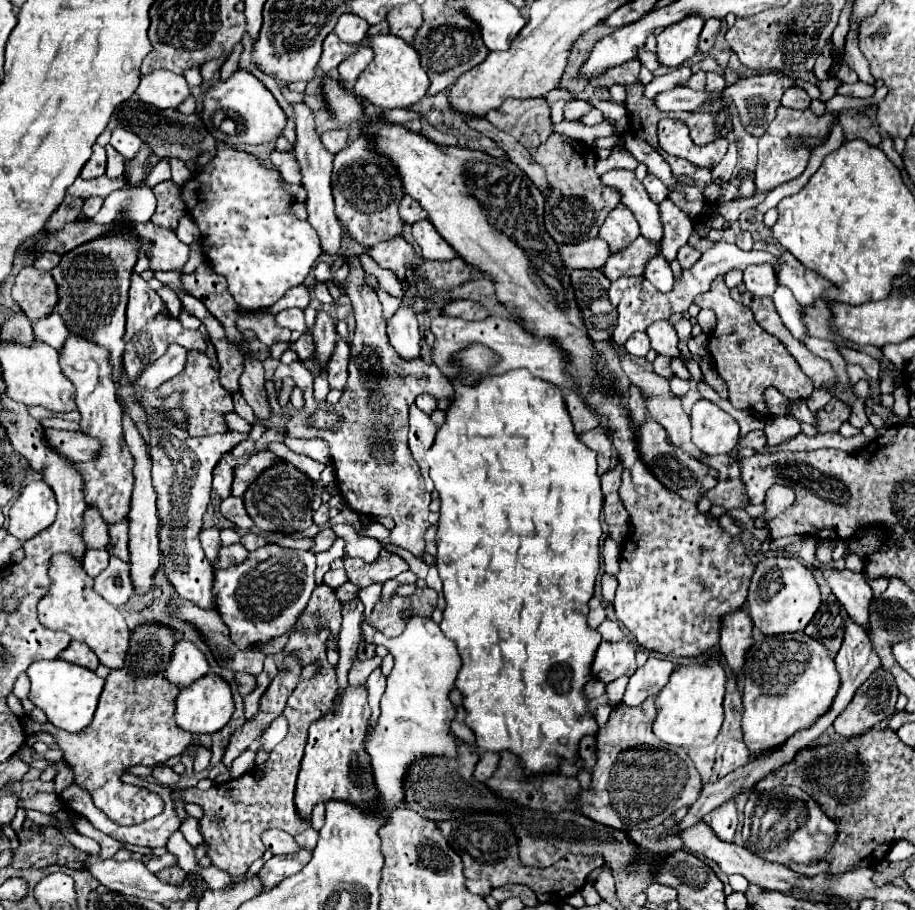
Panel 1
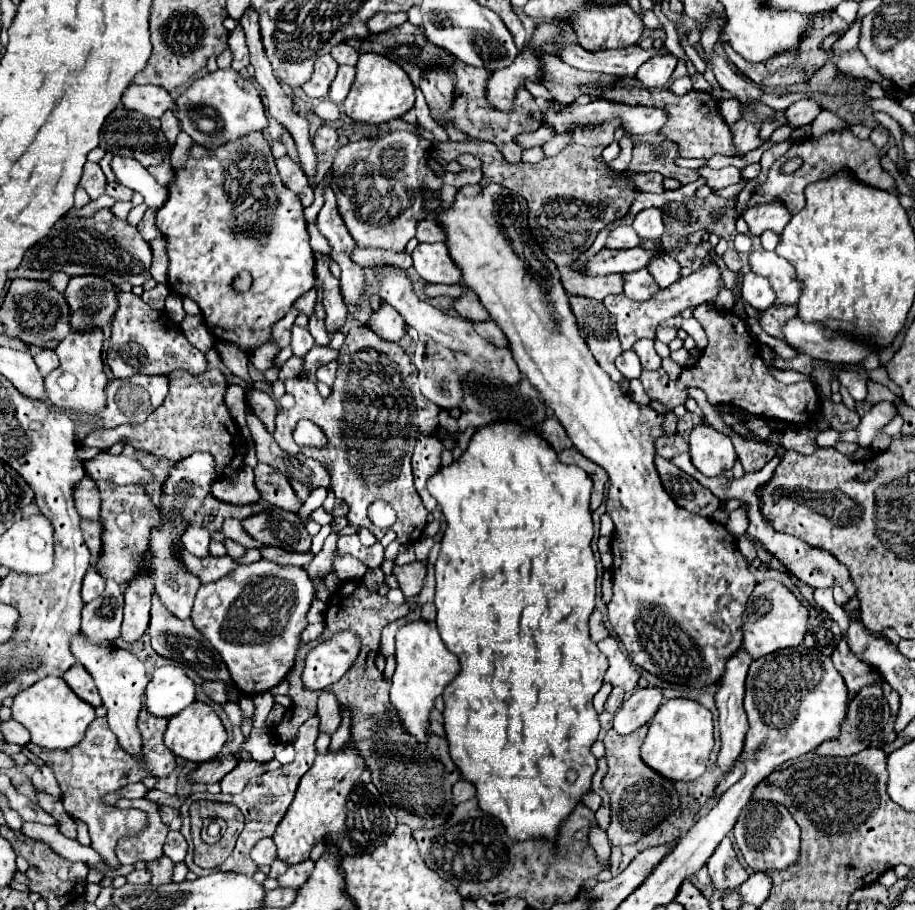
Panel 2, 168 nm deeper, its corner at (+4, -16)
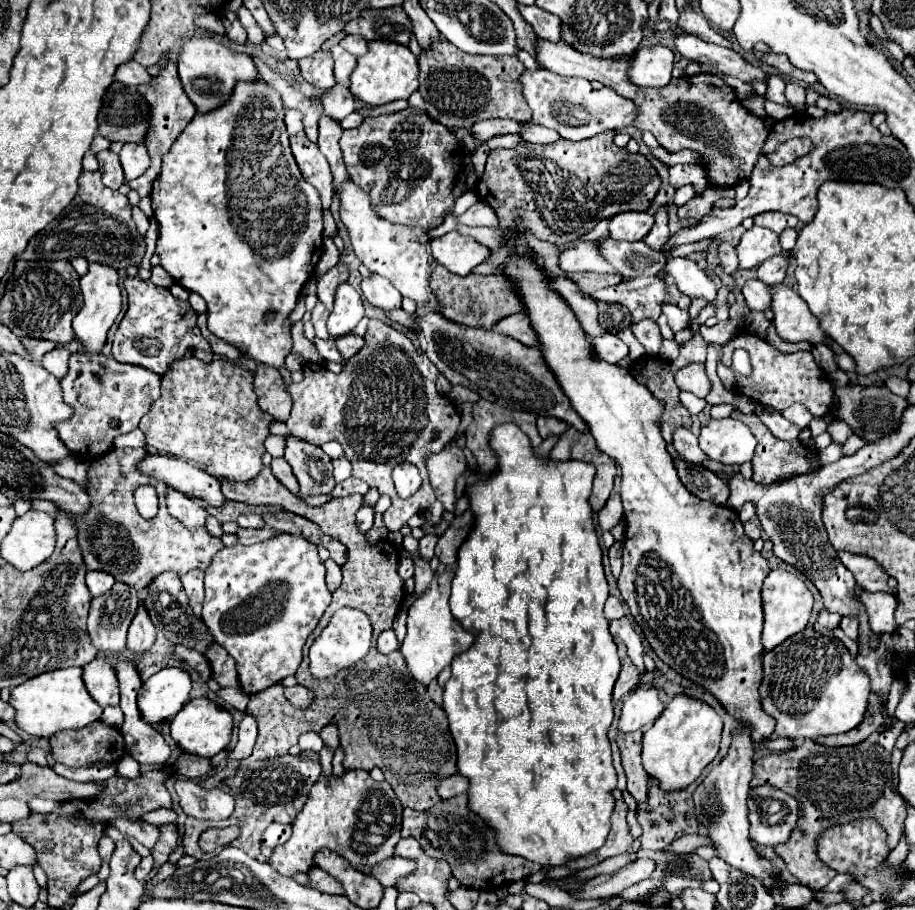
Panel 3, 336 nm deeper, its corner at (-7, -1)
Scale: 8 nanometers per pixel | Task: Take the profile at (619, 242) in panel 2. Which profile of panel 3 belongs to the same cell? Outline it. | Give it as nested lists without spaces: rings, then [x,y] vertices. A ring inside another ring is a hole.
[[[626,211],[610,219],[610,237],[616,241],[640,241],[648,235],[654,217],[646,211]]]

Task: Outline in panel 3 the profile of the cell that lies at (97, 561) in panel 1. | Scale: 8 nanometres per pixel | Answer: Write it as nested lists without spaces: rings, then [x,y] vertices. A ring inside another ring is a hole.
[[[90,571],[90,573],[86,573],[86,585],[88,585],[92,597],[98,597],[114,585],[114,577],[104,571]]]

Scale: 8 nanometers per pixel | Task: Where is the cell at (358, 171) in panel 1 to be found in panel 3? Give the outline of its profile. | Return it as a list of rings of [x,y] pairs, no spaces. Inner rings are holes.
[[[408,107],[404,111],[392,113],[392,115],[378,115],[378,117],[366,117],[364,123],[356,129],[344,129],[340,147],[344,153],[344,163],[348,169],[348,175],[352,181],[370,195],[374,211],[396,225],[410,225],[420,229],[436,227],[444,221],[444,213],[452,209],[452,187],[456,179],[460,177],[462,163],[464,163],[464,151],[452,131],[436,121],[432,121],[426,113]]]

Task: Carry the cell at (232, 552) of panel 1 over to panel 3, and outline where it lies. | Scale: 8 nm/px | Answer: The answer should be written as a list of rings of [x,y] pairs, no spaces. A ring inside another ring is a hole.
[[[114,449],[108,457],[92,461],[90,467],[90,489],[92,513],[88,517],[76,517],[80,525],[80,547],[88,571],[112,573],[116,581],[126,581],[138,591],[144,591],[160,573],[172,571],[184,575],[192,569],[206,569],[212,557],[224,549],[218,537],[212,537],[206,529],[188,529],[168,513],[166,495],[162,481],[140,475],[136,461],[148,453],[146,449]],[[140,485],[154,485],[160,495],[160,511],[152,519],[144,519],[134,505],[134,491]]]

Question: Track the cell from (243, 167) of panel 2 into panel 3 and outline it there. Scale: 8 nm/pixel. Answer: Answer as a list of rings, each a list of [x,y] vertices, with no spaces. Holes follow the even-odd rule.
[[[256,81],[256,85],[238,85],[236,95],[232,95],[232,101],[228,101],[228,105],[224,105],[222,109],[214,109],[212,113],[196,113],[192,123],[180,133],[180,137],[174,141],[170,151],[164,155],[162,171],[158,179],[154,181],[150,197],[152,197],[152,209],[156,215],[156,221],[160,223],[160,235],[158,235],[158,247],[156,247],[156,253],[160,255],[160,265],[176,279],[178,285],[186,287],[188,291],[196,291],[198,295],[206,299],[208,329],[216,337],[232,343],[234,347],[240,349],[240,353],[252,357],[258,363],[266,363],[270,367],[284,365],[284,359],[292,349],[288,315],[296,307],[302,287],[314,275],[316,265],[322,257],[322,203],[320,203],[318,191],[310,183],[304,181],[292,157],[292,151],[288,145],[288,133],[284,127],[284,107],[282,107],[280,95],[264,81]],[[244,195],[256,195],[254,201],[250,201],[246,209],[244,209]],[[268,311],[274,311],[272,321],[264,319]]]

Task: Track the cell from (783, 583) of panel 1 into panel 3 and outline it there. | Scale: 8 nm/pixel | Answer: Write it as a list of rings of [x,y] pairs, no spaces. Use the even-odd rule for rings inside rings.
[[[776,569],[776,571],[770,571],[764,581],[762,607],[764,607],[762,645],[766,651],[770,651],[776,645],[780,645],[784,639],[788,639],[790,635],[796,635],[806,629],[812,607],[814,607],[814,597],[812,597],[810,589],[806,587],[806,583],[802,579],[798,579],[798,575],[794,575],[790,571]]]

